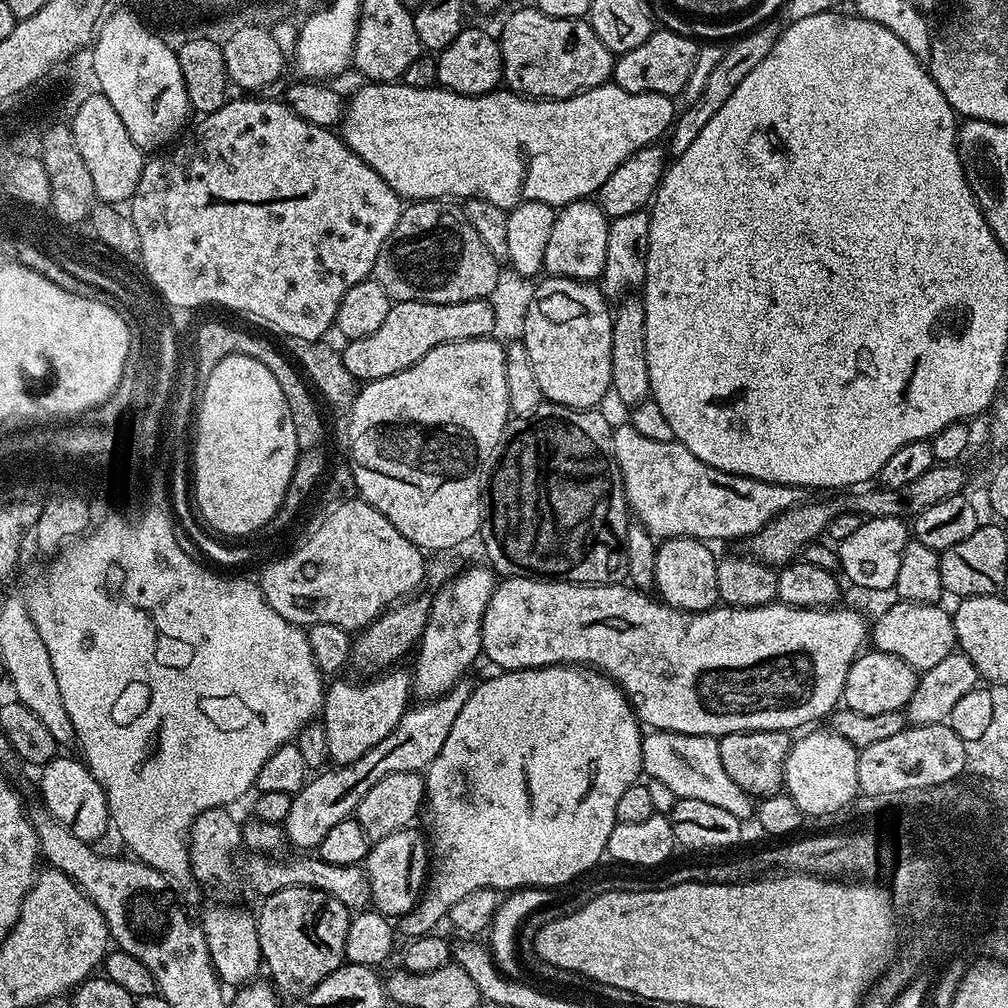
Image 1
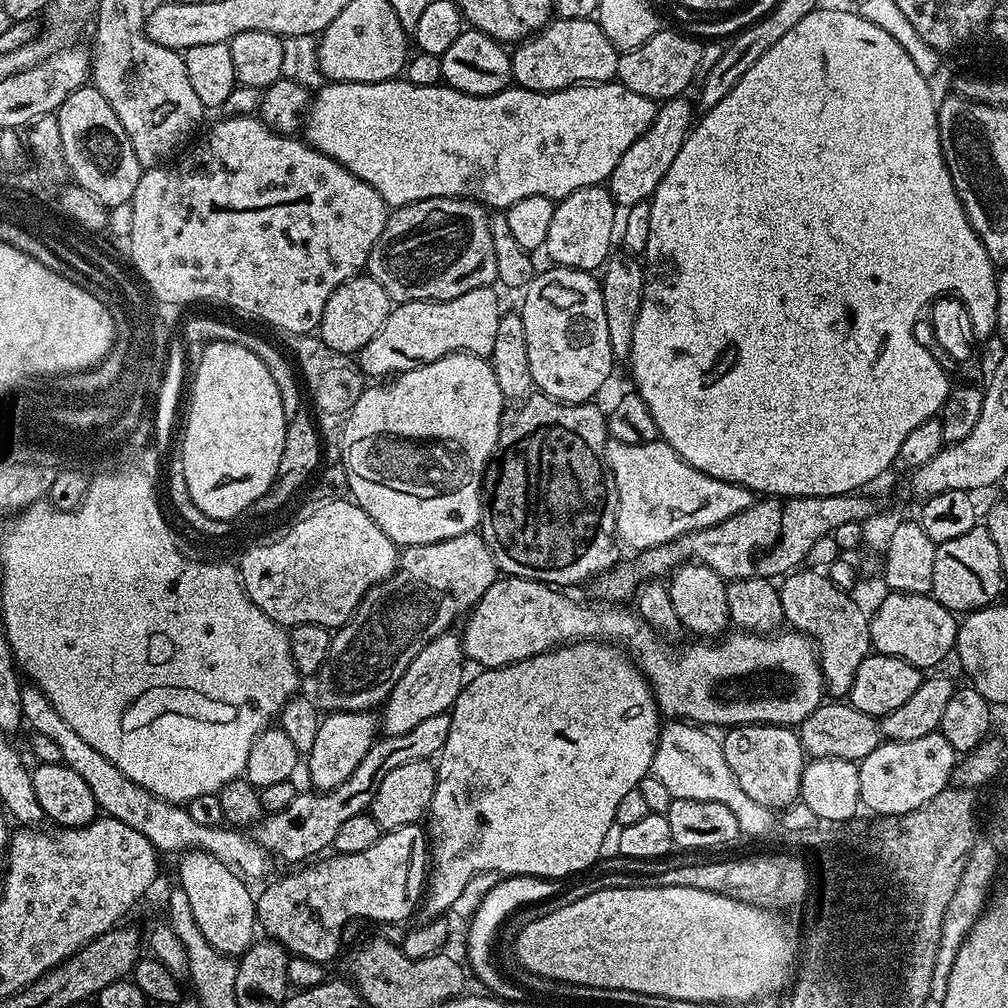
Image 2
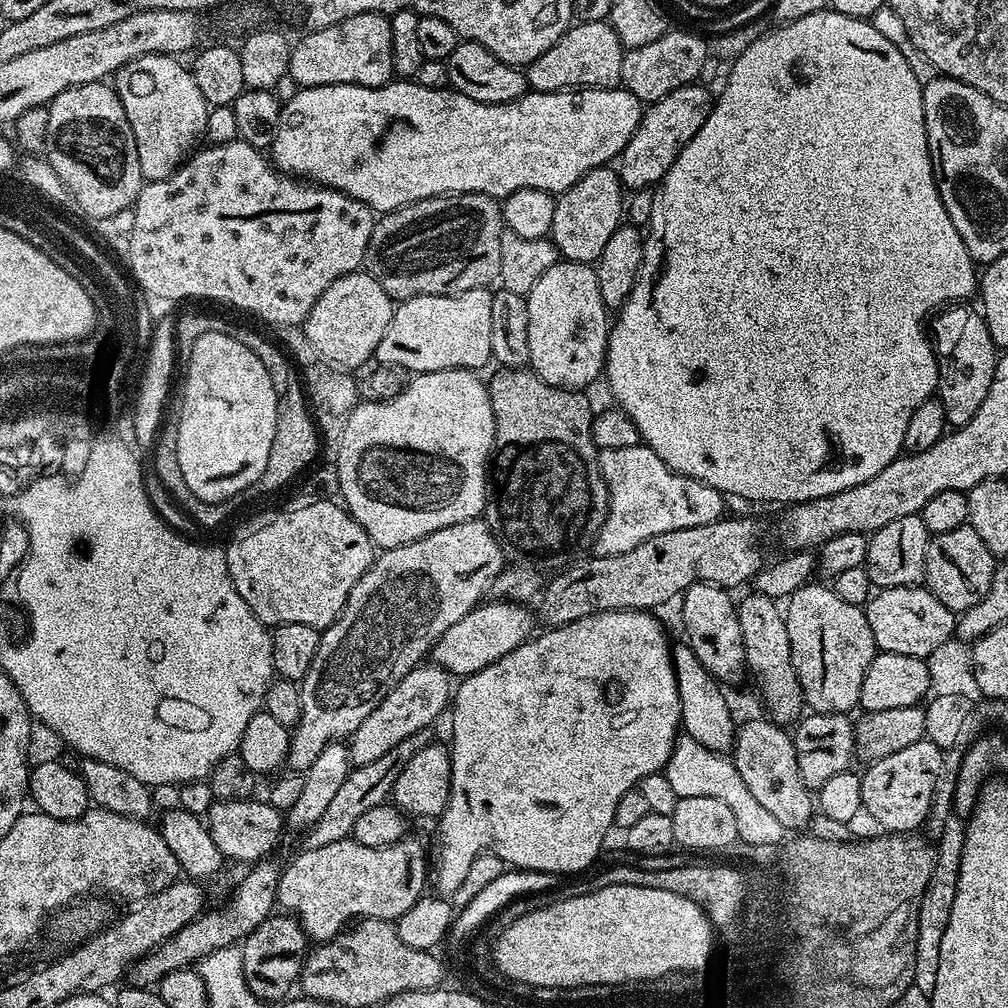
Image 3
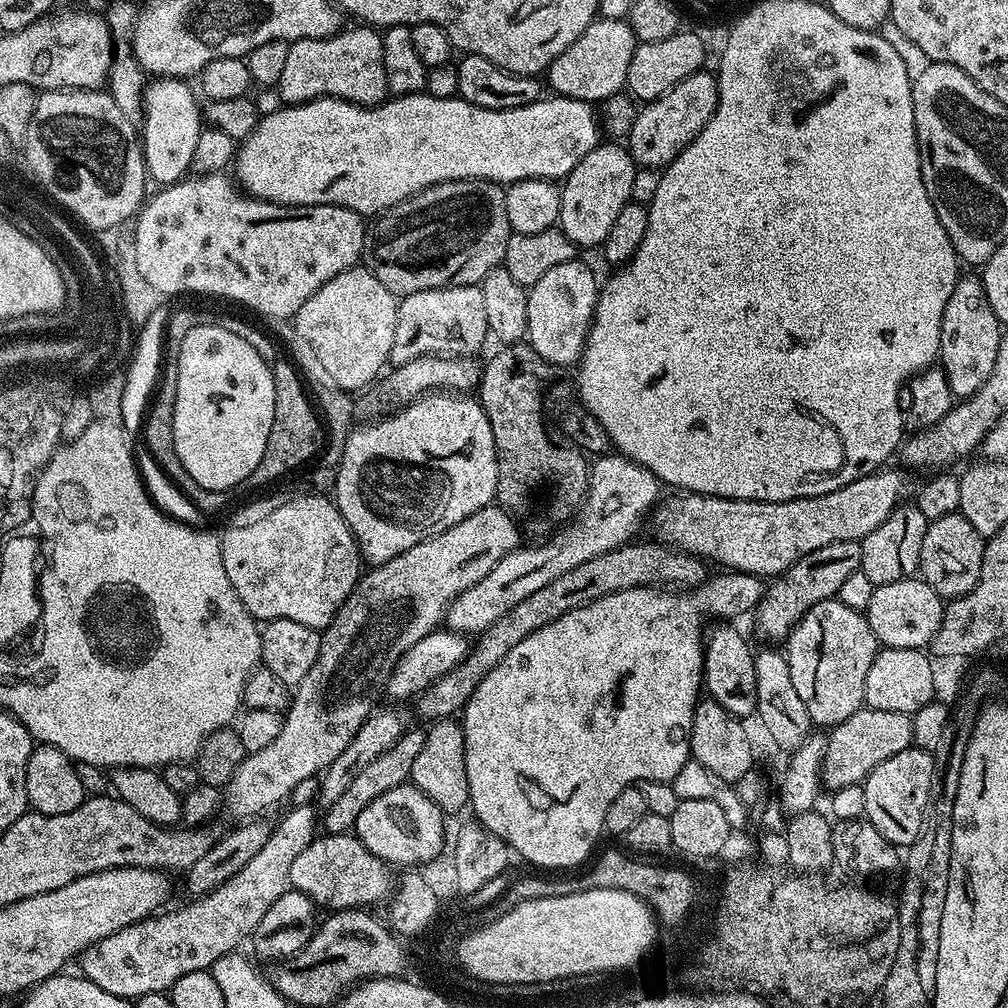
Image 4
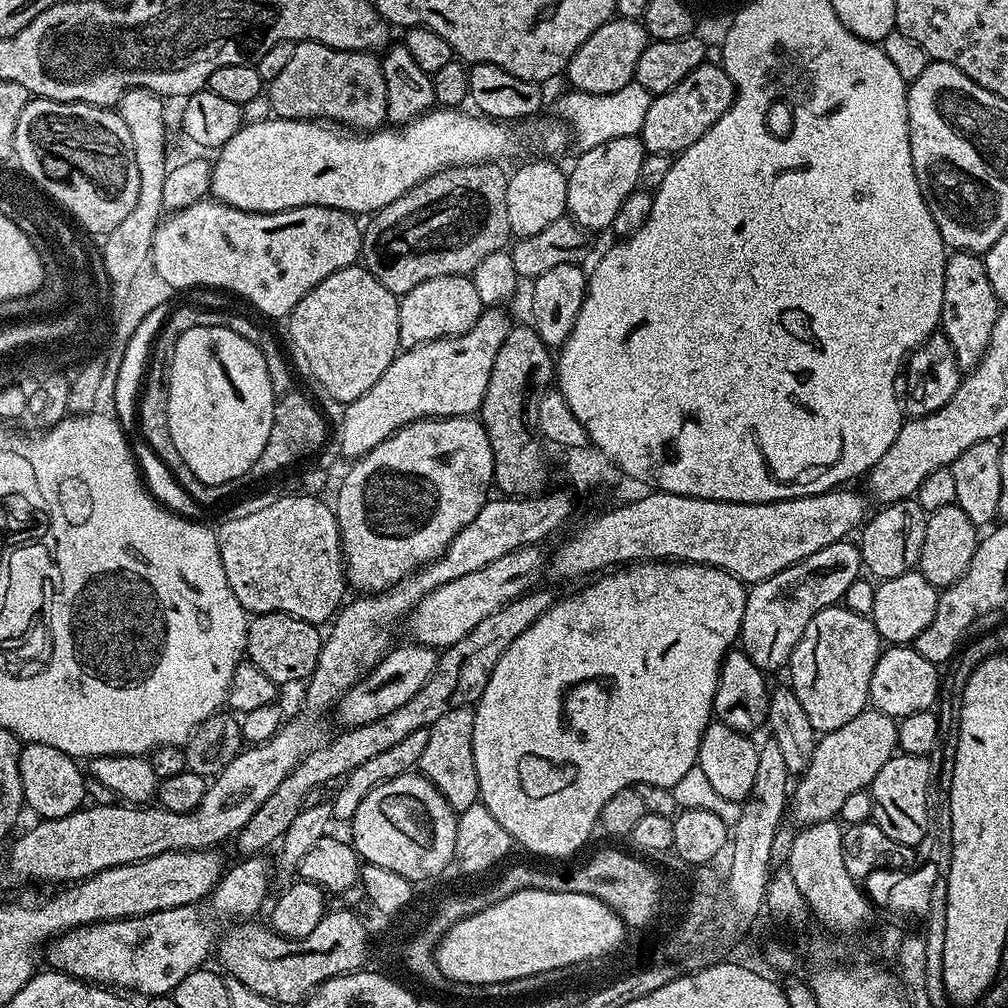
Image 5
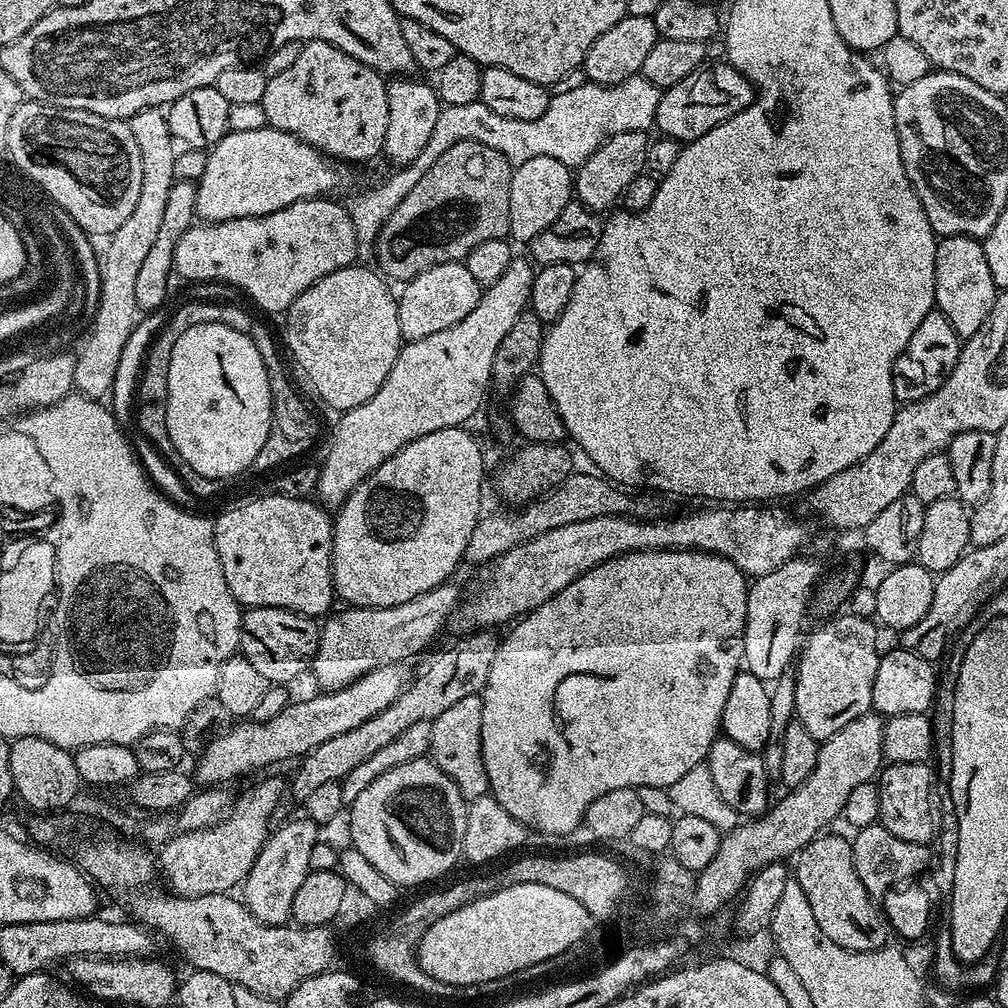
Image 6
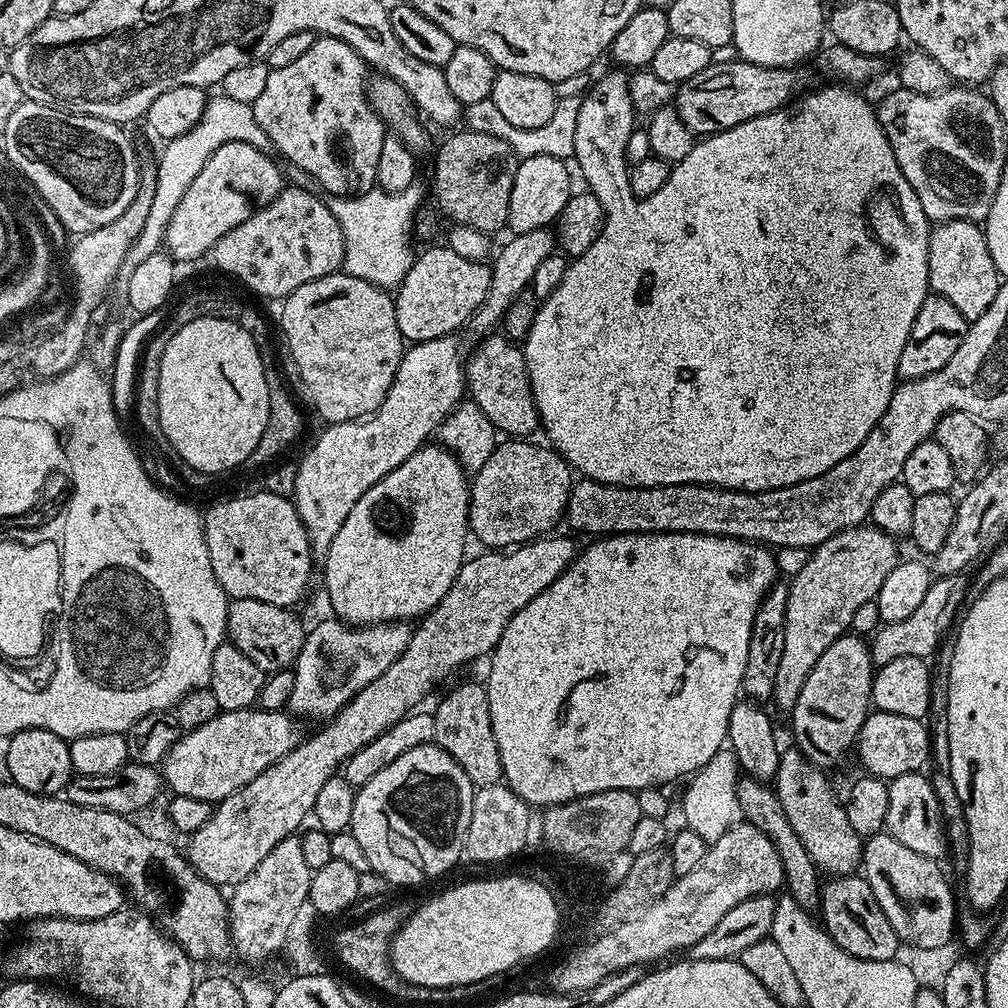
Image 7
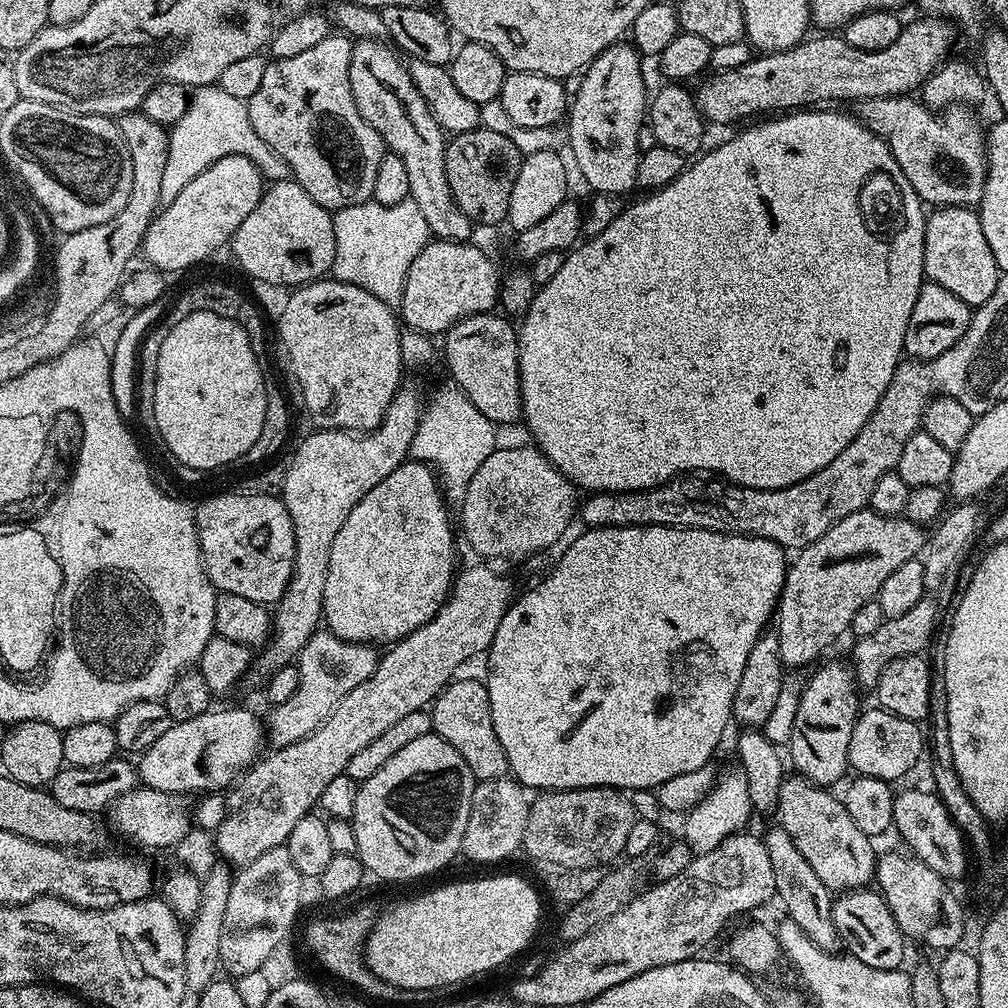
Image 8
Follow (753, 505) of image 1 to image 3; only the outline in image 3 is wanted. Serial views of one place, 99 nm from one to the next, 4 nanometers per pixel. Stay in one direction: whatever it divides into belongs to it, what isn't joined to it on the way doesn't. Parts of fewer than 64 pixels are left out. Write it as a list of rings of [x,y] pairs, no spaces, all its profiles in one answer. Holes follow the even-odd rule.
[[[643,443],[622,446],[622,450],[600,449],[600,469],[608,487],[608,517],[594,537],[595,555],[613,556],[634,550],[654,534],[712,524],[725,515],[723,492],[689,476],[672,472],[654,450]]]

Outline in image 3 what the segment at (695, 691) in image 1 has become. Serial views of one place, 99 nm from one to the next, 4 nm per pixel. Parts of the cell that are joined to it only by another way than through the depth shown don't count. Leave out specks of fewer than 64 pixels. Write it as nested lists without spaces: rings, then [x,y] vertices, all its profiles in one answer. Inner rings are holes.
[[[502,599],[492,603],[496,604],[477,603],[466,618],[454,622],[446,634],[438,637],[430,656],[439,668],[456,678],[473,676],[478,670],[498,662],[498,658],[510,654],[510,650],[522,646],[533,635],[532,616],[523,603]]]

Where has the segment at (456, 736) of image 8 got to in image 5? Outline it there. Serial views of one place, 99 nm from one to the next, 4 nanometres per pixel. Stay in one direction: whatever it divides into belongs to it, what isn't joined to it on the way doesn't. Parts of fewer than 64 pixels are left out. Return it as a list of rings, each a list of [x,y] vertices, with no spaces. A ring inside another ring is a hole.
[[[471,707],[455,708],[428,729],[426,750],[422,750],[419,771],[442,793],[457,813],[465,812],[480,800],[478,770],[475,766],[474,718]]]

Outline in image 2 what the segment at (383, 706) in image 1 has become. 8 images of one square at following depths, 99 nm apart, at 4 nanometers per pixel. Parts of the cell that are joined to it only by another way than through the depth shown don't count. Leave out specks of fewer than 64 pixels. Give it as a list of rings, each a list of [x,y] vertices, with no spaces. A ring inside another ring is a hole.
[[[328,712],[321,719],[318,735],[314,738],[314,746],[306,753],[306,768],[312,779],[311,787],[318,792],[329,792],[334,786],[342,786],[354,770],[358,770],[358,762],[366,758],[366,754],[378,739],[378,720],[366,712]]]

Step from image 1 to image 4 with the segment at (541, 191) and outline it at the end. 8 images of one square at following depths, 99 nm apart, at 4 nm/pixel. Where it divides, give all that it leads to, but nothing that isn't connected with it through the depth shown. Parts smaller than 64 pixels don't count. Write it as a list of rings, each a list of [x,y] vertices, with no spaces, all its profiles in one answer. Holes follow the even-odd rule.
[[[427,91],[415,92],[409,96],[392,96],[382,104],[365,106],[363,104],[351,104],[349,100],[341,100],[334,96],[320,96],[317,100],[307,100],[304,104],[295,106],[281,106],[277,112],[269,116],[261,116],[256,129],[246,137],[239,145],[234,157],[235,179],[239,187],[247,195],[255,196],[258,200],[269,200],[272,204],[293,204],[294,206],[314,206],[315,204],[333,204],[349,208],[365,218],[375,218],[382,212],[388,211],[395,204],[401,204],[409,200],[414,194],[426,190],[432,184],[441,184],[447,180],[492,180],[495,184],[507,186],[517,184],[519,180],[551,180],[559,181],[570,174],[582,158],[596,145],[601,143],[602,128],[598,123],[598,116],[592,113],[593,105],[586,100],[572,100],[568,96],[559,94],[549,95],[547,98],[535,100],[530,106],[511,108],[510,110],[490,110],[468,100],[462,100],[456,96],[450,98],[434,98]]]

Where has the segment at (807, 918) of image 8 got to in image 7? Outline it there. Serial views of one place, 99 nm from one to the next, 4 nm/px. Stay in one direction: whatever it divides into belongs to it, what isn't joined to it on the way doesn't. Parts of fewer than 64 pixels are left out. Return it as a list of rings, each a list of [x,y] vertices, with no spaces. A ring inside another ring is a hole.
[[[741,778],[736,783],[736,789],[743,819],[758,830],[762,830],[766,834],[766,838],[770,838],[770,842],[774,842],[774,850],[778,850],[778,858],[782,858],[783,887],[786,889],[787,895],[792,896],[794,902],[798,902],[798,906],[802,906],[806,910],[819,909],[822,891],[821,873],[810,858],[810,854],[806,854],[806,846],[798,838],[798,834],[794,834],[794,830],[786,818],[786,810],[782,810],[782,802],[778,802],[775,791],[765,781],[755,778]]]

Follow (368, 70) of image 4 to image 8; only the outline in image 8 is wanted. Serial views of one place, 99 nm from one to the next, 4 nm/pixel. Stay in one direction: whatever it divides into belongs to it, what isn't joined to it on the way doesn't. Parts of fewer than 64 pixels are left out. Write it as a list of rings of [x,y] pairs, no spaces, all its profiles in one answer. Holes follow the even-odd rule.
[[[333,34],[322,38],[318,46],[306,50],[294,58],[273,59],[266,66],[266,75],[254,93],[254,98],[246,101],[250,114],[250,126],[290,166],[291,179],[297,180],[318,202],[318,206],[329,210],[342,210],[346,206],[367,204],[372,200],[374,177],[378,174],[378,162],[384,153],[383,138],[376,133],[374,126],[362,118],[350,90],[350,54],[353,41],[344,34]]]

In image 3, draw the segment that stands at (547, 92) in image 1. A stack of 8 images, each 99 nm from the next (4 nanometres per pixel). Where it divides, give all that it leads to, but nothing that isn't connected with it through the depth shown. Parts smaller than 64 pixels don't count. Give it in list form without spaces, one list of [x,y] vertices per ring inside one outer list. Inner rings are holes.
[[[604,20],[576,22],[534,62],[527,65],[528,87],[534,92],[559,92],[577,88],[614,88],[620,84],[625,47]]]

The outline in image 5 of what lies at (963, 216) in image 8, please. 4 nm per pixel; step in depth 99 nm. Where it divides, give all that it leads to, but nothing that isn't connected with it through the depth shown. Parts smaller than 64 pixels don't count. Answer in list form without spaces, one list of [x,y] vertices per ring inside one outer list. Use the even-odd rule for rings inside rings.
[[[953,251],[946,262],[940,328],[950,346],[954,346],[961,370],[971,370],[980,361],[981,354],[990,342],[990,334],[994,334],[994,322],[1000,317],[1001,311],[1002,305],[994,294],[994,286],[990,286],[983,259],[975,252]]]

